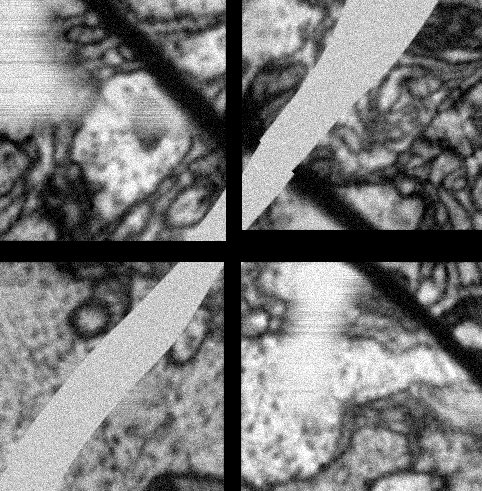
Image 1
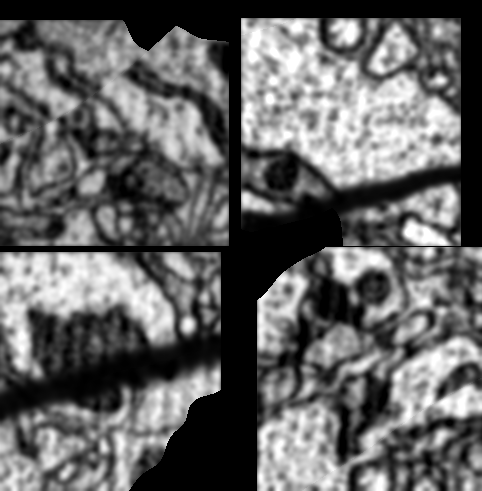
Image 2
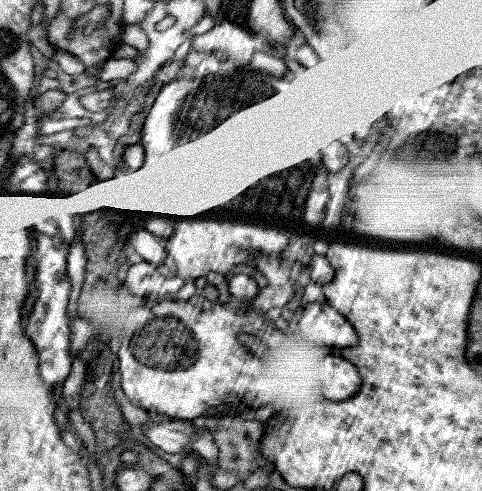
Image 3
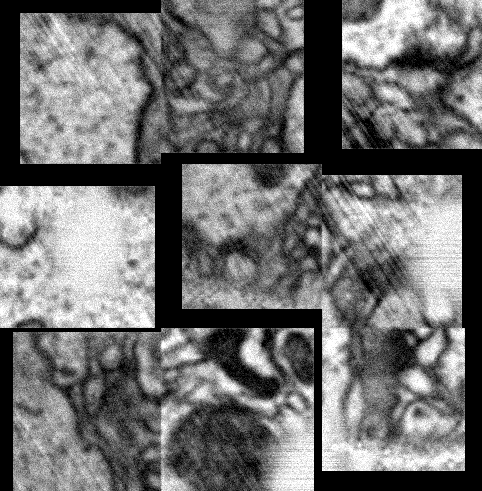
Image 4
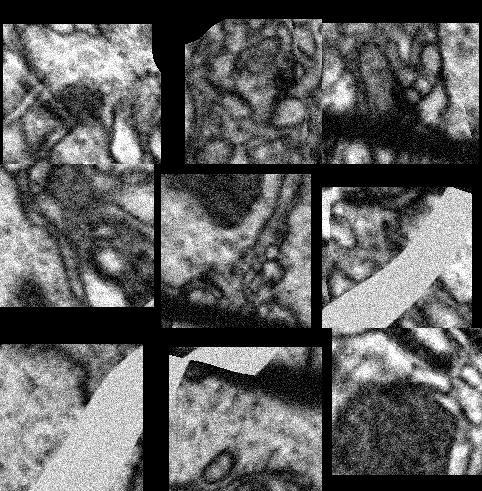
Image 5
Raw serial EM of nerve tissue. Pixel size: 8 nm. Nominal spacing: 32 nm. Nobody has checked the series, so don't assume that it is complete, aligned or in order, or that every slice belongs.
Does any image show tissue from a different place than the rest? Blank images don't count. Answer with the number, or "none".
none

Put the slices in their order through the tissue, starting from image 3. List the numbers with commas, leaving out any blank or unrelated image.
3, 5, 4, 2, 1

